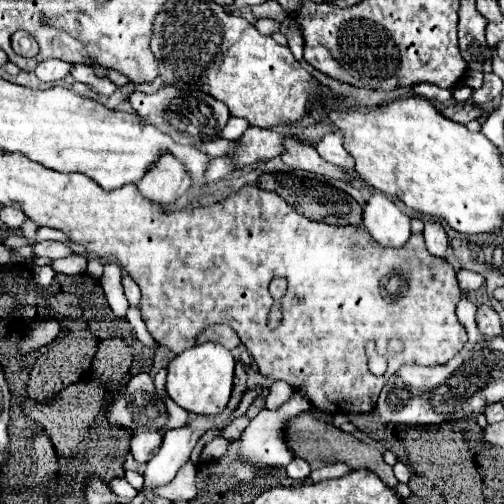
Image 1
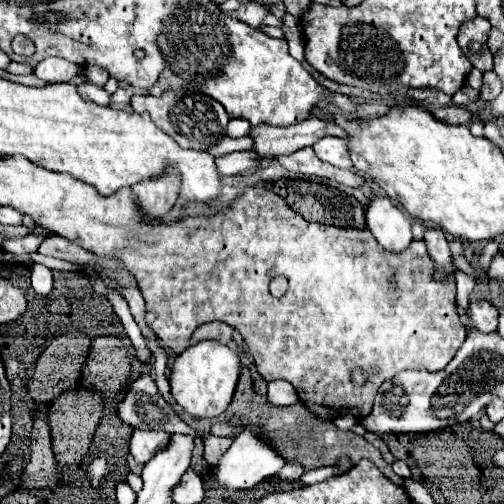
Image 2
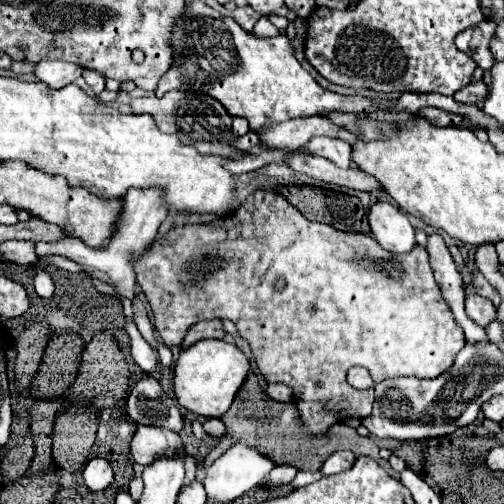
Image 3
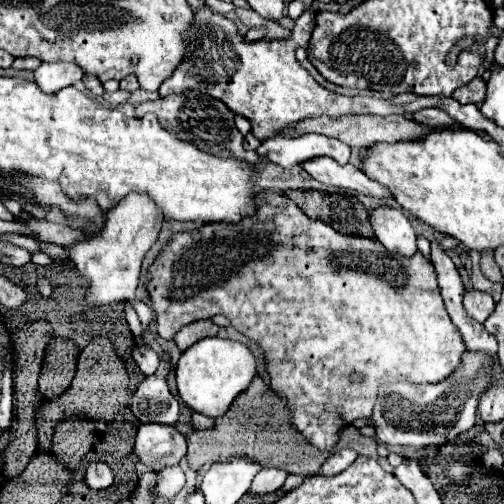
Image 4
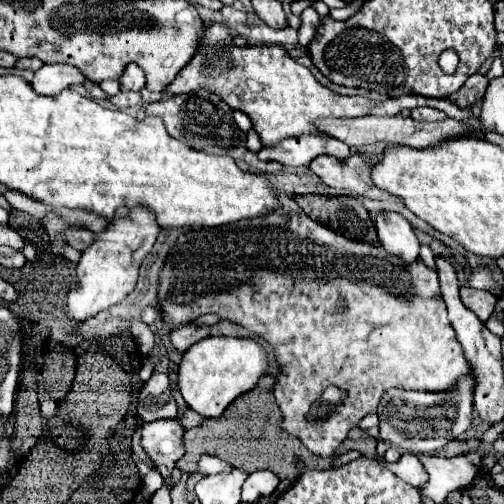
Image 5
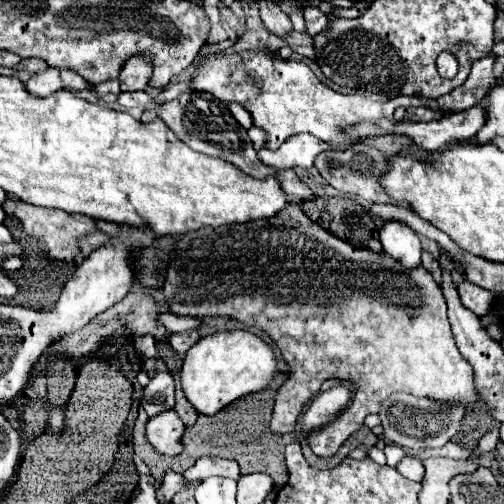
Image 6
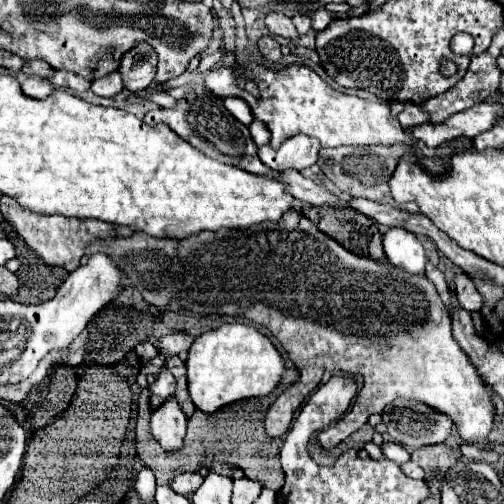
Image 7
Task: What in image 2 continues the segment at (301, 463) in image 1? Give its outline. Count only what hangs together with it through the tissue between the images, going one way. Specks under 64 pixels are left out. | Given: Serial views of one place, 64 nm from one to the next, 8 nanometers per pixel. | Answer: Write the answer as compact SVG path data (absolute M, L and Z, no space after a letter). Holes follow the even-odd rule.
M288 462L276 476L282 478L282 480L298 480L302 476L304 468L300 464L294 464L294 462Z

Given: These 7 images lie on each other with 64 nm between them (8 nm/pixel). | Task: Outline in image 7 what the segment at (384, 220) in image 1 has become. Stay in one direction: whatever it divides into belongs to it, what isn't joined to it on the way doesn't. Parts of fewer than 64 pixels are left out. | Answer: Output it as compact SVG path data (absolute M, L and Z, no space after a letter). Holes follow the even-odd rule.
M388 228L384 234L384 252L392 266L410 274L424 274L426 252L420 240L404 228Z

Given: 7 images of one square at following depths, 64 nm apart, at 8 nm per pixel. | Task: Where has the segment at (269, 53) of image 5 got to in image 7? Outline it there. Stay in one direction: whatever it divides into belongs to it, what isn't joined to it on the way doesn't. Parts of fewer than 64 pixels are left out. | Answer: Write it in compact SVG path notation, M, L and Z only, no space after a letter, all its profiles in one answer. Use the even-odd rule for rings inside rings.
M238 64L220 66L208 74L206 86L220 98L238 96L246 100L254 118L268 124L272 132L272 140L270 140L272 148L278 148L286 138L292 138L296 134L306 134L316 138L322 148L338 148L338 146L350 146L350 144L356 144L356 146L404 144L408 148L416 148L412 146L414 142L408 136L408 132L402 130L398 120L390 114L388 104L370 102L358 96L342 94L334 90L332 86L328 86L314 70L302 64L294 64L282 70L268 70L266 66L258 66L258 64L250 64L248 68L250 70L244 70ZM238 74L252 78L258 84L260 98L254 98L252 94L240 90L234 84Z

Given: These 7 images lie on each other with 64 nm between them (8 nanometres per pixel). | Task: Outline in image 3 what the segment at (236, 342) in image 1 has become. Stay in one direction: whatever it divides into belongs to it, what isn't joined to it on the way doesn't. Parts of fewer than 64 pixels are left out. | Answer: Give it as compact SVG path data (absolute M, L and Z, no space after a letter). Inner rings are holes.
M202 320L198 324L194 324L184 340L182 340L182 348L188 348L192 344L196 344L198 340L206 340L206 338L224 338L224 328L220 324L220 320Z

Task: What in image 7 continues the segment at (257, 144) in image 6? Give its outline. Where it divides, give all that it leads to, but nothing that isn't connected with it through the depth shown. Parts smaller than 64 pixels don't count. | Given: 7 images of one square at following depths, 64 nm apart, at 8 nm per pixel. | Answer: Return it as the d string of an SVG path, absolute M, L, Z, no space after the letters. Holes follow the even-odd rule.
M254 120L250 124L250 134L254 138L254 142L260 146L260 144L268 144L270 142L270 130L266 124L260 124L260 120Z

